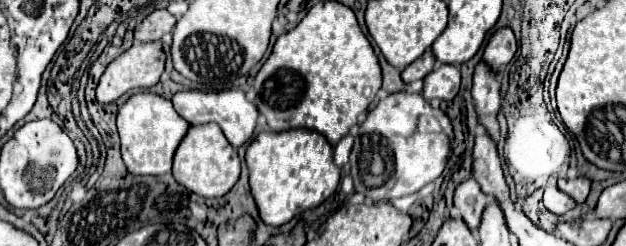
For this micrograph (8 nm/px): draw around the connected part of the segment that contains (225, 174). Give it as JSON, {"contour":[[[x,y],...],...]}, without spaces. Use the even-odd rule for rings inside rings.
{"contour":[[[216,124],[190,126],[186,138],[180,142],[174,154],[174,178],[194,194],[204,198],[220,198],[232,190],[240,178],[240,158],[236,148],[228,144],[226,136]]]}

